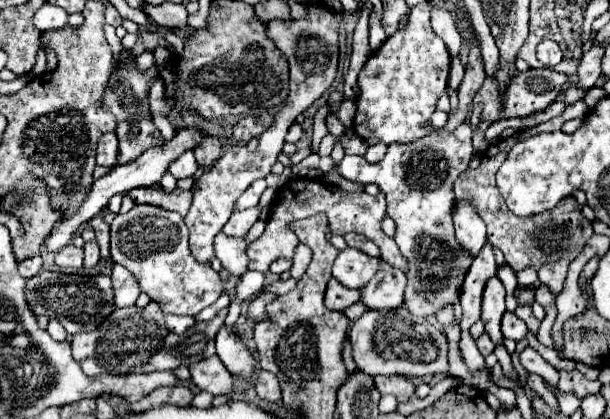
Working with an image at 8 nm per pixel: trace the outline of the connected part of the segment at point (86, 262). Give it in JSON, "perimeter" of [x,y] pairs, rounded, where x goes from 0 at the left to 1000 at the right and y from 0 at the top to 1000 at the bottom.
{"perimeter":[[[156,575],[149,580],[139,580],[139,618],[136,618],[136,637],[139,642],[149,642],[162,628],[162,589]]]}

